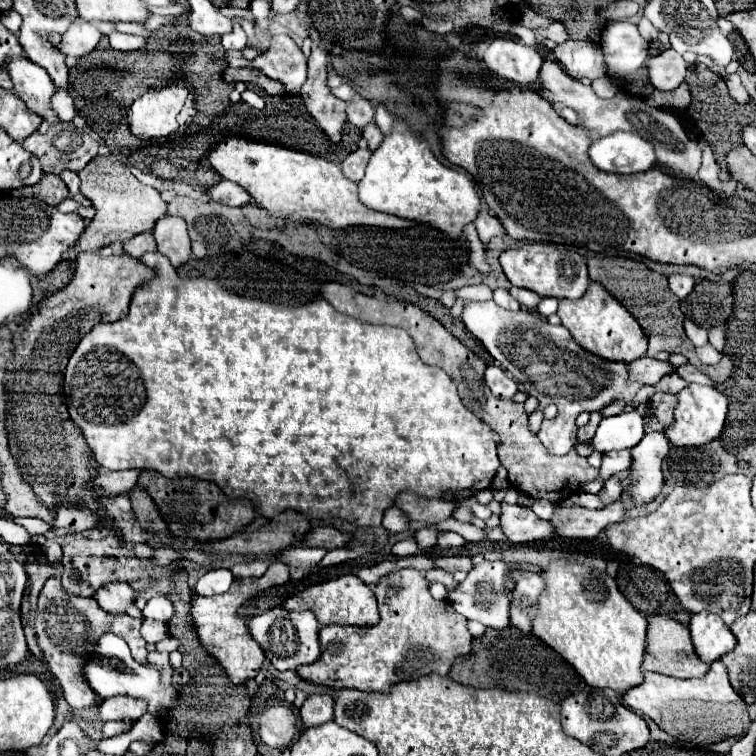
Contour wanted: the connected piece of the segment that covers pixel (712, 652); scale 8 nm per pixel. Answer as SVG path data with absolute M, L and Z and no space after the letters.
M694 613L690 619L690 633L694 649L704 663L714 663L736 647L736 637L716 613Z

